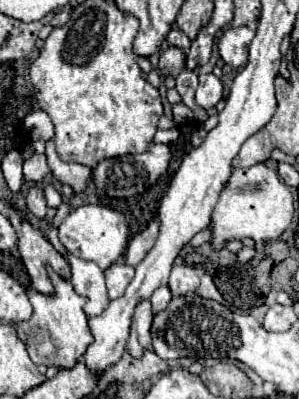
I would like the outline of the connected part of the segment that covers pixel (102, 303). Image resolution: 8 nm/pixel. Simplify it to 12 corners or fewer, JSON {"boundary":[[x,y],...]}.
{"boundary":[[70,253],[74,291],[88,299],[88,317],[100,315],[110,299],[104,271]]}

